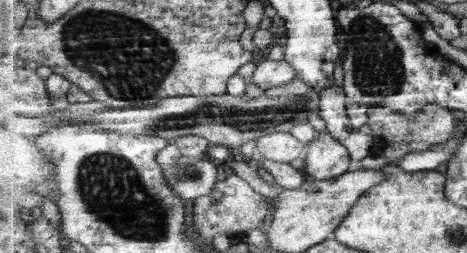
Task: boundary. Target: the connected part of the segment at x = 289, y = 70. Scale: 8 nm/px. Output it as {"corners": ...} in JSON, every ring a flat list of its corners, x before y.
{"corners":[[263,60,256,66,250,83,262,90,281,87,297,78,297,70,287,61]]}

